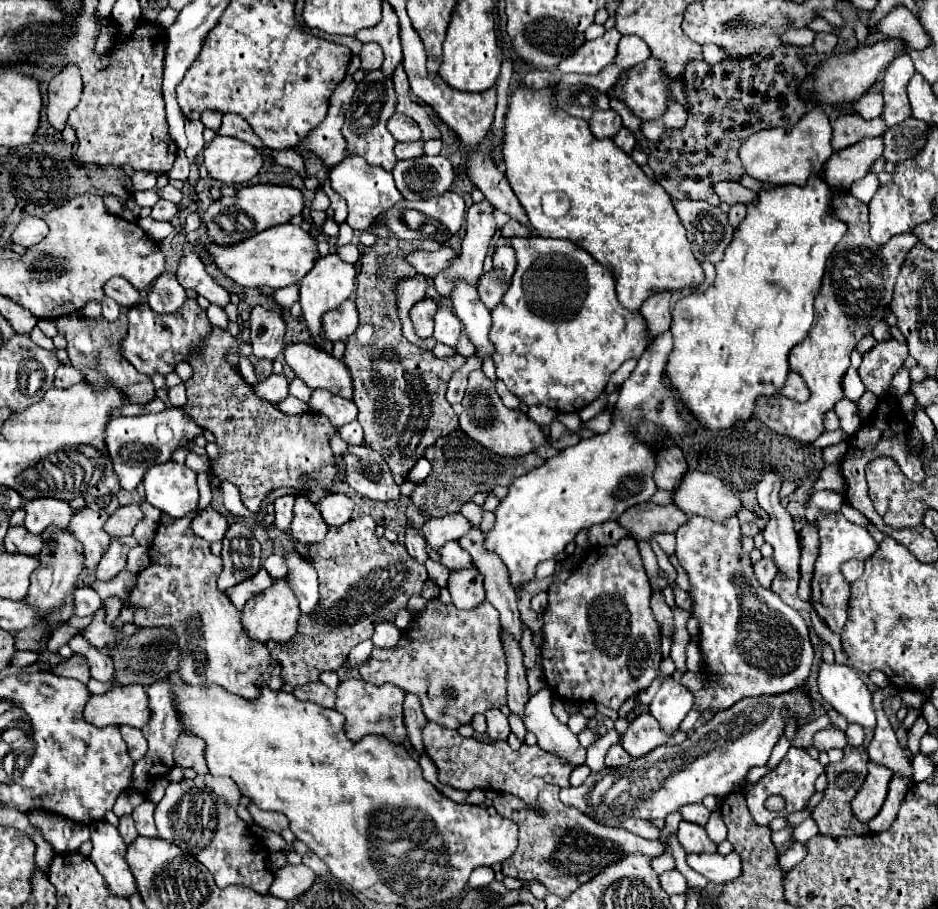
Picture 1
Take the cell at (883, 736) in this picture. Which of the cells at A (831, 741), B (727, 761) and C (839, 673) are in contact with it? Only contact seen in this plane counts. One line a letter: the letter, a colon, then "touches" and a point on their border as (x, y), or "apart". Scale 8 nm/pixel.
A: apart
B: apart
C: touches (874, 710)

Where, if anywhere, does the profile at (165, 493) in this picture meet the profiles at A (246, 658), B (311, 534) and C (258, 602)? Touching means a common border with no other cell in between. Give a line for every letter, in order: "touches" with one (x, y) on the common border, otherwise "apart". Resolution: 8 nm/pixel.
A: touches (177, 517)
B: apart
C: apart

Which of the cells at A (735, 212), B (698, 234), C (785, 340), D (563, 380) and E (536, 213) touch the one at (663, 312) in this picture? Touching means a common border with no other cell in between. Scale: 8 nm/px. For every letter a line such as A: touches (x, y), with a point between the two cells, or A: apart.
A: apart
B: apart
C: touches (671, 317)
D: touches (646, 324)
E: touches (652, 295)

